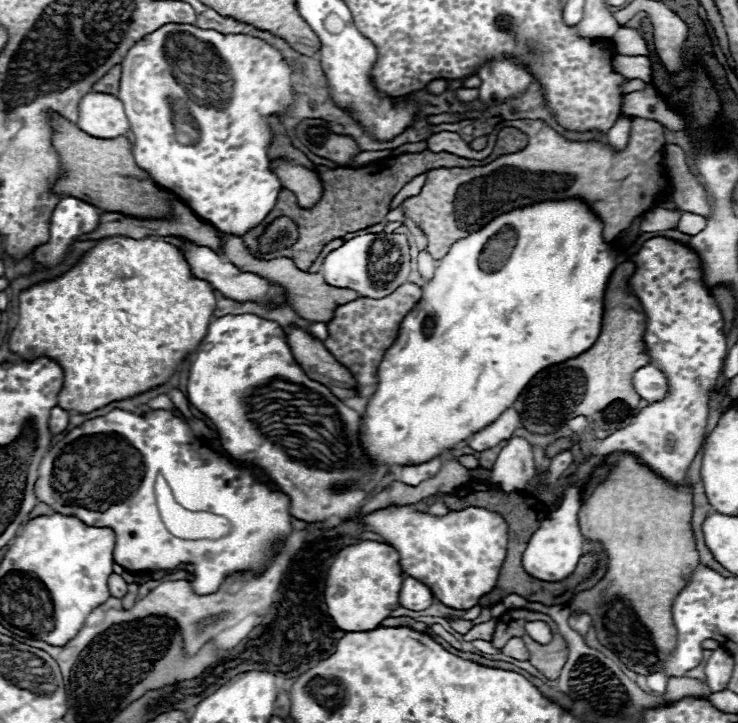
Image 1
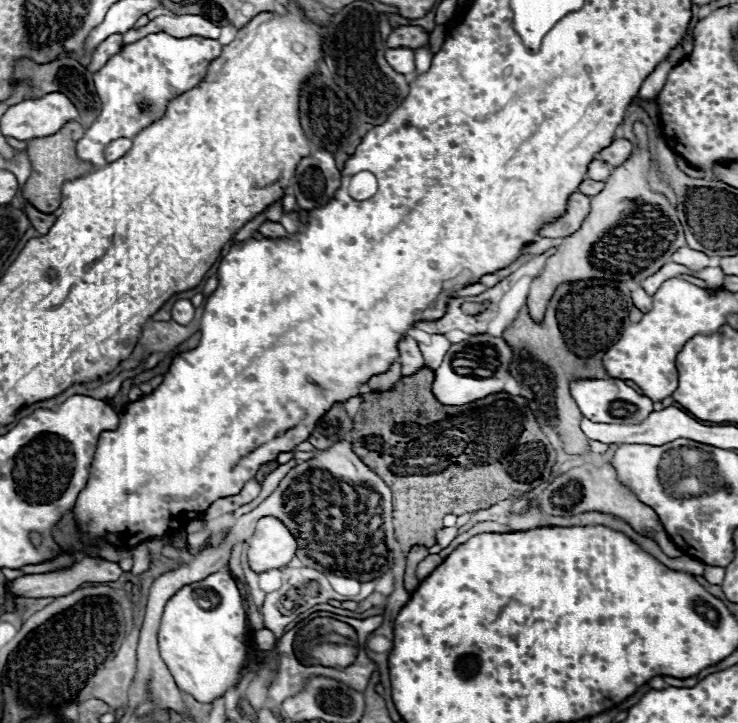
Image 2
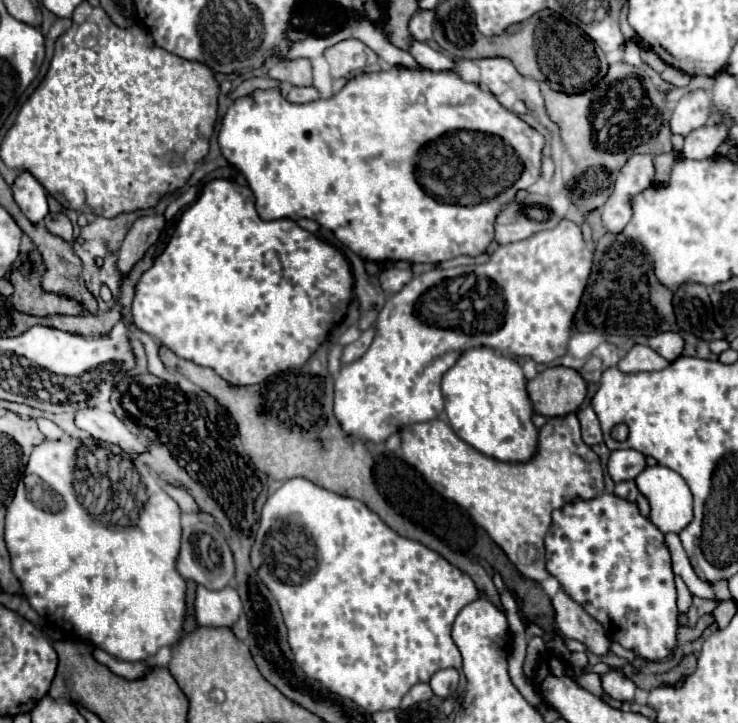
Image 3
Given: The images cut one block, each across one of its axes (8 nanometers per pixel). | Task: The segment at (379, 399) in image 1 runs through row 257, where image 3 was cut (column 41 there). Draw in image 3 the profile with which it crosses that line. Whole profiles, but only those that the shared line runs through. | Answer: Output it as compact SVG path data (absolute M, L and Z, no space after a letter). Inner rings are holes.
M46 440L44 444L40 444L40 446L34 448L34 452L32 452L32 456L30 456L30 462L28 462L28 466L26 466L24 478L22 478L22 482L18 484L16 494L14 494L14 500L12 500L12 504L8 506L8 510L6 510L6 534L4 534L4 538L6 538L8 552L10 552L12 570L14 570L16 578L20 580L20 584L22 584L22 592L24 592L26 600L30 602L30 606L32 606L42 618L46 618L48 622L54 622L54 624L60 626L62 630L66 630L66 632L70 632L70 634L76 634L76 636L80 636L80 638L86 638L86 640L94 642L98 648L106 650L108 654L112 654L112 656L116 656L116 658L120 658L120 660L126 660L126 662L148 660L148 658L154 658L156 652L158 652L162 646L170 646L170 648L176 646L176 644L180 642L180 634L182 634L182 624L184 624L184 614L186 614L186 580L180 578L180 574L176 574L176 554L180 552L180 534L182 534L182 528L180 528L180 506L178 506L176 500L172 500L172 498L160 488L158 478L156 478L156 476L150 472L150 468L148 468L146 464L142 464L140 460L136 460L136 464L134 464L132 458L130 458L130 468L122 468L122 470L102 470L102 468L98 468L98 464L94 464L94 466L92 466L92 464L94 464L94 462L90 462L90 458L86 456L84 444L78 444L78 440L72 440L72 442L62 442L62 440L58 440L58 442L50 442L50 440ZM76 454L78 454L78 458L76 458ZM74 470L76 470L76 474L86 474L86 480L78 480L76 474L74 474ZM72 474L74 474L74 492L78 494L78 498L76 498L76 494L72 494ZM140 478L144 478L144 482L142 482Z

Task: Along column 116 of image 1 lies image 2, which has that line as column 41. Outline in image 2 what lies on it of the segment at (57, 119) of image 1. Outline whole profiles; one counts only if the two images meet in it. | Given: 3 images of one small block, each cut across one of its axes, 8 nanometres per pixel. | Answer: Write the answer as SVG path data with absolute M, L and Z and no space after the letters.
M68 122L56 134L44 136L44 138L34 138L28 142L26 152L28 152L28 158L32 162L32 176L28 178L22 194L34 208L38 208L44 214L52 214L58 210L60 188L66 180L80 178L92 170L92 164L88 164L76 156L76 144L78 144L80 136L84 136L84 128L78 122Z

